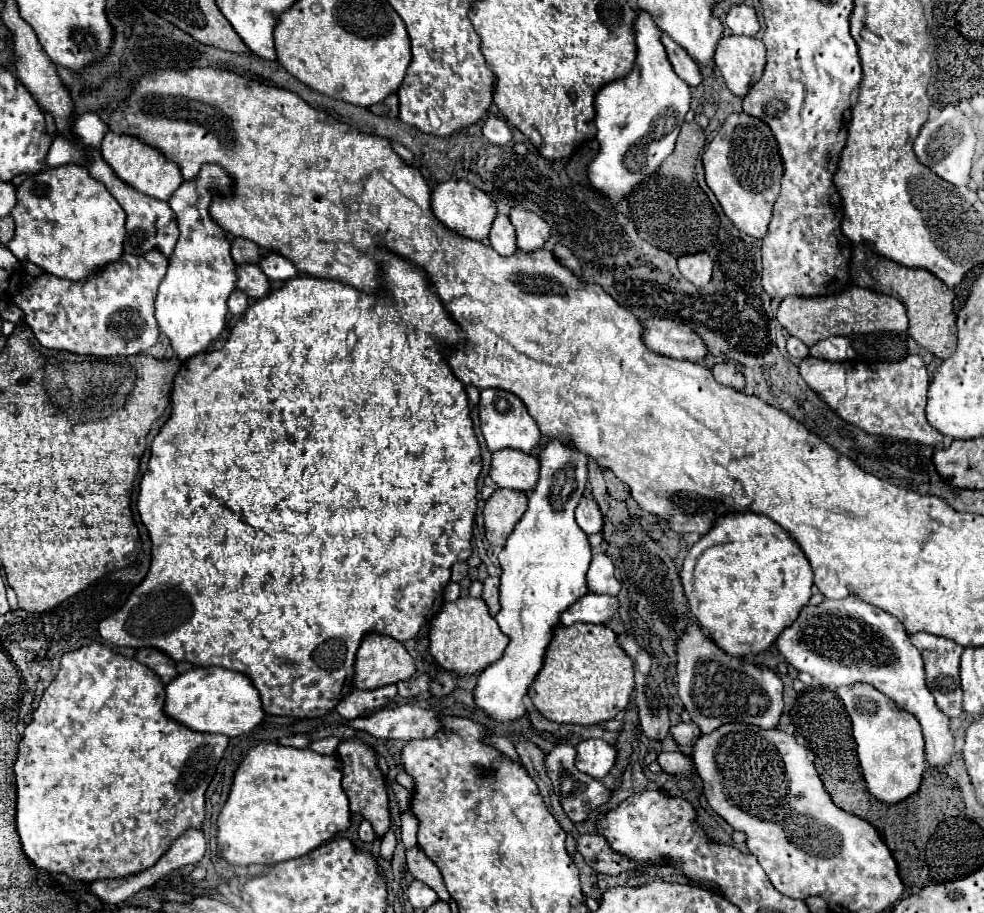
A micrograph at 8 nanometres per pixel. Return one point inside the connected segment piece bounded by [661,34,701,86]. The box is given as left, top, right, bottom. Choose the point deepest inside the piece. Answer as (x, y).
(683, 65)

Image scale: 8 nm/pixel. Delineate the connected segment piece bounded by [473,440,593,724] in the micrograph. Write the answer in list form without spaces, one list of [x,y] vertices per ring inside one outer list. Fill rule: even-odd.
[[[551,440],[539,456],[541,462],[541,474],[537,488],[527,494],[529,508],[523,514],[523,518],[517,522],[515,530],[511,532],[509,540],[505,542],[503,550],[499,552],[499,564],[501,564],[501,610],[495,616],[501,632],[509,638],[509,644],[493,666],[485,668],[479,678],[477,686],[473,690],[473,700],[479,710],[497,724],[515,722],[527,714],[527,708],[523,704],[523,698],[527,696],[529,686],[535,682],[539,670],[543,668],[543,658],[547,652],[549,642],[553,640],[555,628],[561,624],[561,614],[571,608],[581,596],[589,592],[587,588],[587,570],[591,564],[591,544],[587,534],[577,526],[575,522],[575,508],[583,496],[585,484],[587,484],[587,456],[581,452],[575,452],[561,444],[559,440]]]

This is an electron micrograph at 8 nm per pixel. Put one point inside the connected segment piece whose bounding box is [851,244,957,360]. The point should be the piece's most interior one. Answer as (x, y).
(929, 302)

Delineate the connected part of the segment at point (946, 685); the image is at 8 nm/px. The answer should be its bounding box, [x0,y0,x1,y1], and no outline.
[909,632,963,718]

